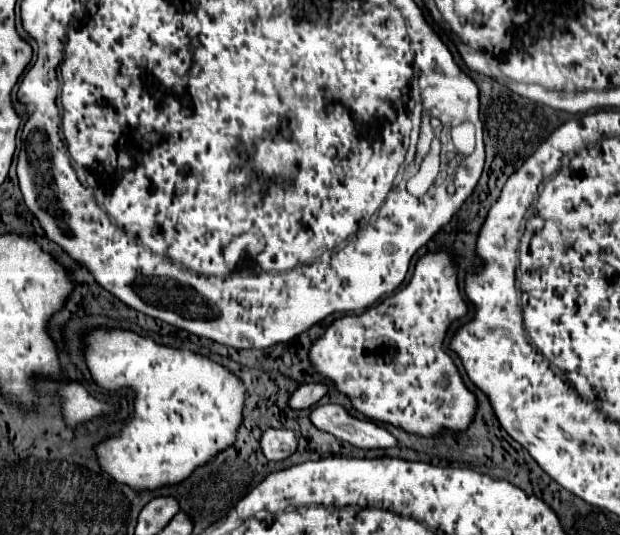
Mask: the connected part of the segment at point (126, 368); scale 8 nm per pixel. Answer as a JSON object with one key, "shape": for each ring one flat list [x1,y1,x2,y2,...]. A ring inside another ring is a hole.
{"shape":[[95,329,87,335,85,361,93,375,93,381,105,389,133,387,135,389,135,415,121,429,117,437,97,447,97,459,103,471,115,477,119,483,127,483,137,491,157,489,173,485,191,475,199,465,205,465,217,451,233,445,237,427,241,425,245,389,241,381,225,367,209,361,187,349,173,349,155,343,149,337,141,337,133,331,105,331]]}

